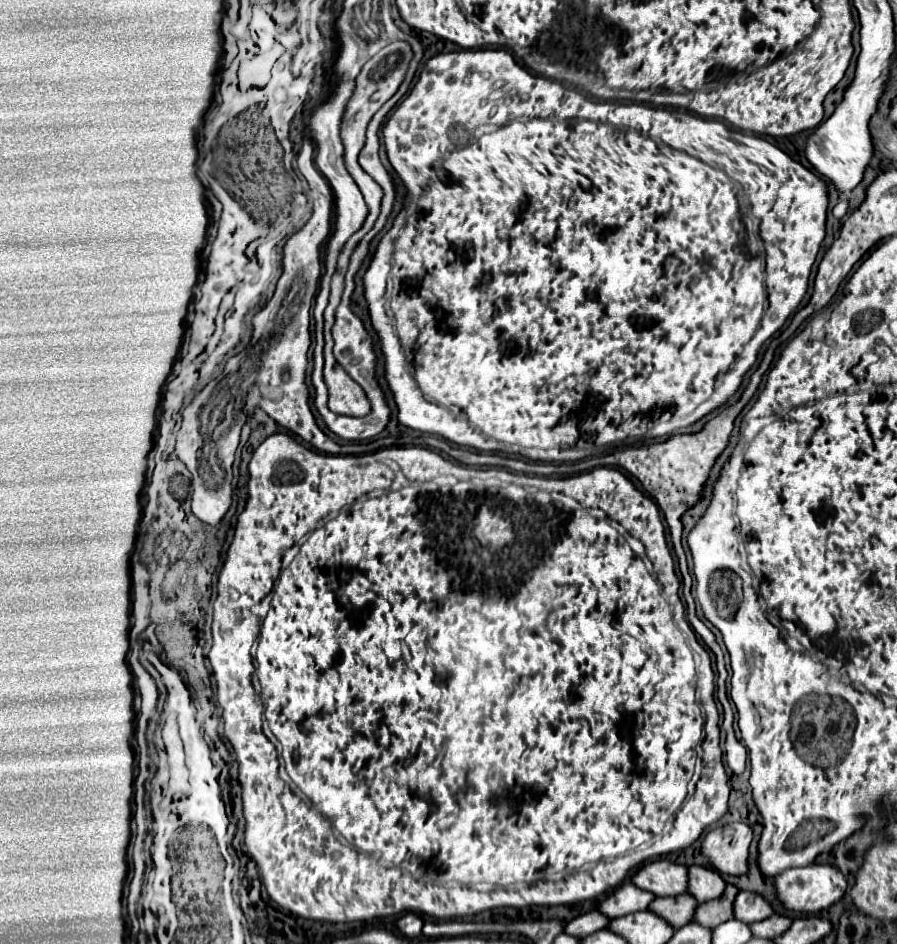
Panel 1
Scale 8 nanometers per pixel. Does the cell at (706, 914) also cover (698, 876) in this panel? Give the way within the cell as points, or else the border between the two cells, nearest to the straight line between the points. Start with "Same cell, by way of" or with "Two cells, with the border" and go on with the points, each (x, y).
Two cells, with the border (698, 904), (705, 903), (705, 901), (710, 901), (714, 898), (720, 897), (723, 894), (723, 891), (725, 890), (726, 884)

